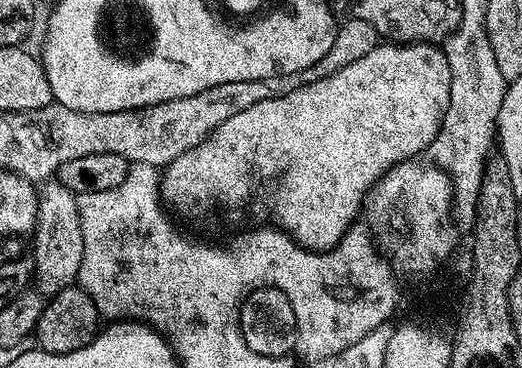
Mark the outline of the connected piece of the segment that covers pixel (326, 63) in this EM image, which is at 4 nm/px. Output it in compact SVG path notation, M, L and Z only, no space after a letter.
M348 17L339 22L330 51L326 51L318 63L306 67L301 73L284 73L281 77L270 79L218 83L218 87L206 87L206 91L198 91L198 95L186 95L182 99L170 99L166 103L147 105L141 109L110 111L112 117L128 117L128 153L123 153L122 159L129 163L150 163L157 167L169 165L180 153L209 137L212 130L230 119L230 115L238 115L238 111L246 111L246 107L254 107L254 103L262 103L262 99L274 99L302 87L308 81L317 81L320 77L330 75L357 59L362 59L362 55L370 55L377 43L378 34L374 26L357 17Z

